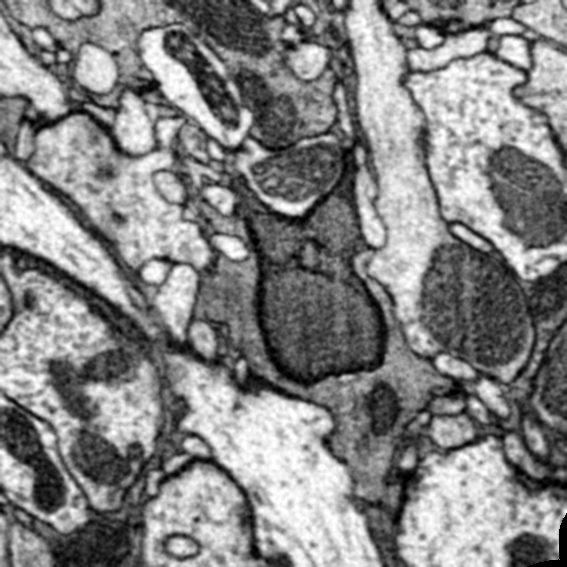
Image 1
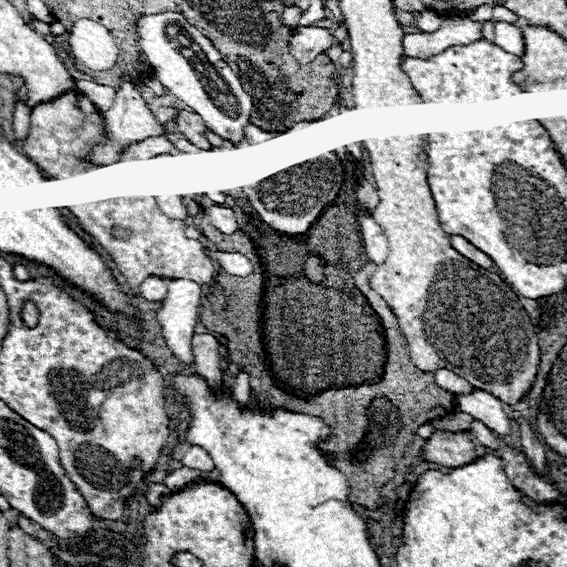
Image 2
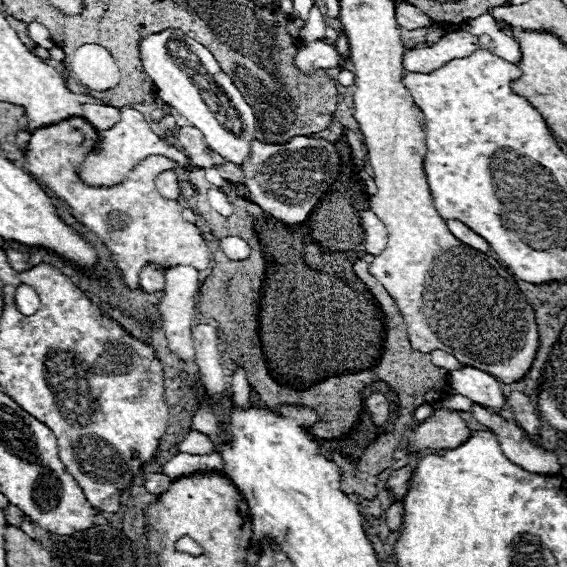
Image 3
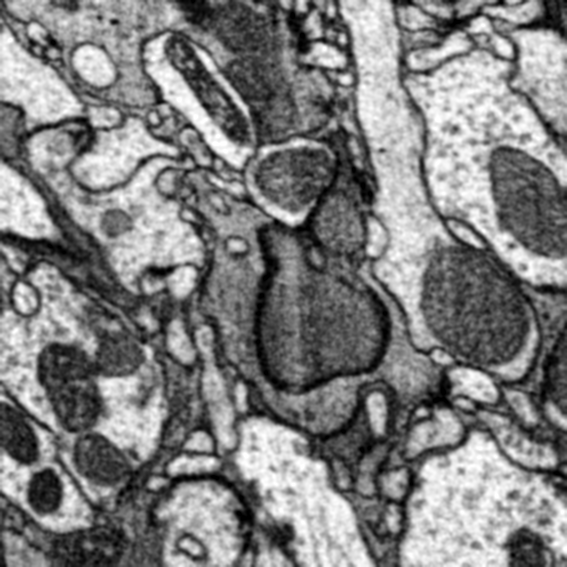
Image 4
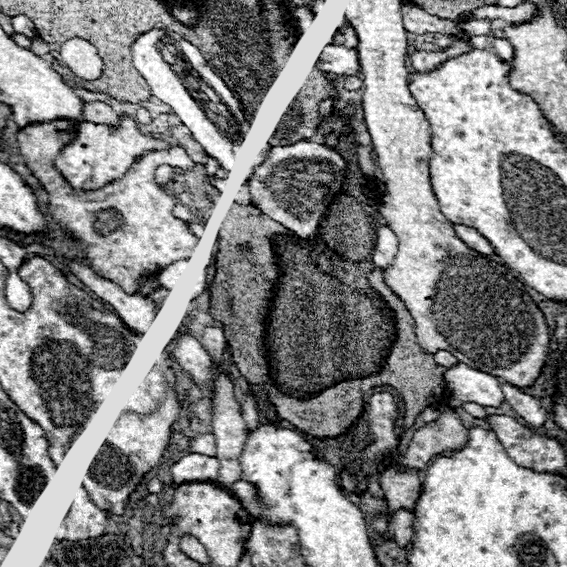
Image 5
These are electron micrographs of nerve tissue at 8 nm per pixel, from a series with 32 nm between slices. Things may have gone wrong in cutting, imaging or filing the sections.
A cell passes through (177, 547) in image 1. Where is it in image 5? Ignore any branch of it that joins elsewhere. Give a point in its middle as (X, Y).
(194, 549)

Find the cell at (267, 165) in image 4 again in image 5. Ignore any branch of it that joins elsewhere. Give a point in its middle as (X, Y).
(294, 186)

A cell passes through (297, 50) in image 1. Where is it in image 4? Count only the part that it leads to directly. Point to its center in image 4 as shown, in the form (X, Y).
(322, 55)

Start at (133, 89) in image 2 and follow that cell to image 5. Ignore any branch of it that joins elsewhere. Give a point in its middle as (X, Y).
(101, 154)

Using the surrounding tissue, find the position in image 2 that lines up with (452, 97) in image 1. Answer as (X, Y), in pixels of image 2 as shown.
(450, 84)

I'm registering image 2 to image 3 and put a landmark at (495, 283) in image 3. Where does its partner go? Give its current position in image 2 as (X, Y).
(497, 300)

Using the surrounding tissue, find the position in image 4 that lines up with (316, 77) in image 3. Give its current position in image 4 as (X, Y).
(316, 77)

